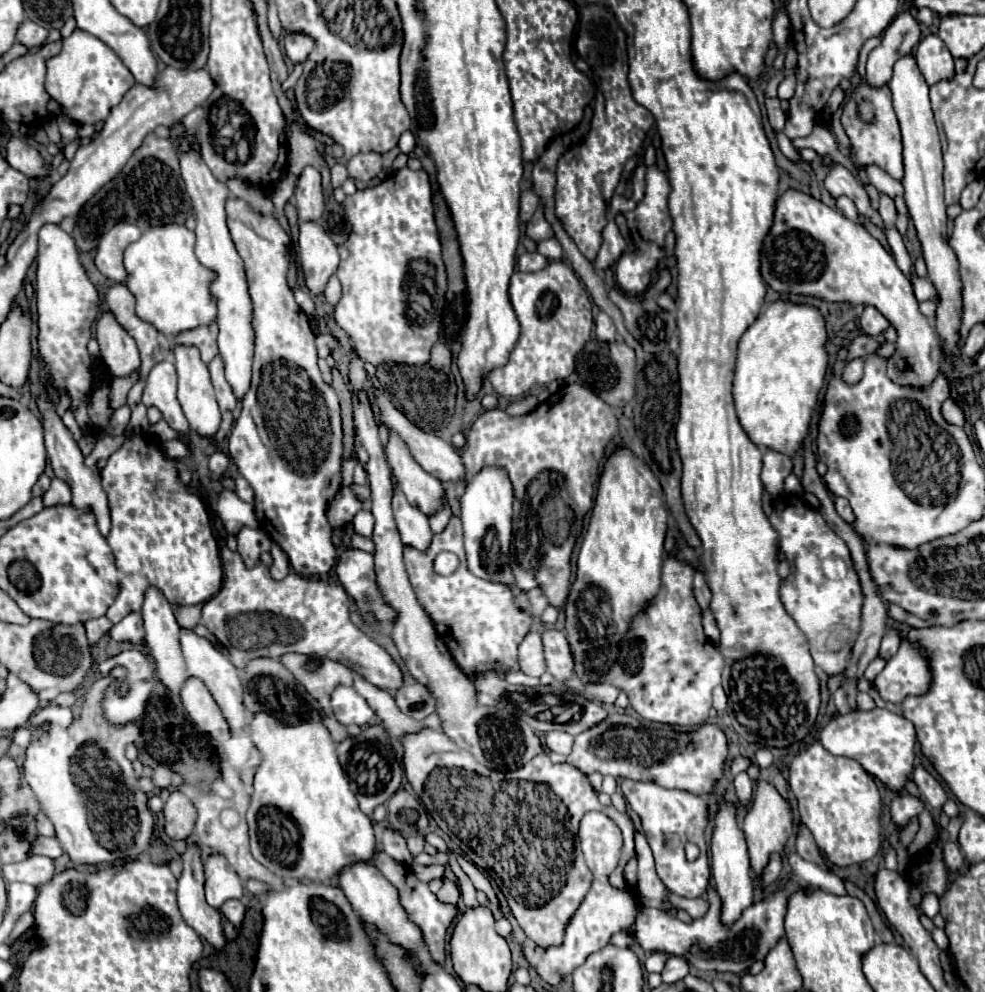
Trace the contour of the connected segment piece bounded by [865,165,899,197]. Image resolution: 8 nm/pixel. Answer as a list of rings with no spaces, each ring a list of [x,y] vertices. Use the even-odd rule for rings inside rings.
[[[867,165],[867,167],[865,167],[865,171],[867,171],[869,181],[871,181],[871,185],[873,185],[875,189],[879,189],[879,191],[887,193],[889,197],[899,195],[897,181],[895,181],[893,177],[889,177],[881,167],[877,167],[877,165]]]

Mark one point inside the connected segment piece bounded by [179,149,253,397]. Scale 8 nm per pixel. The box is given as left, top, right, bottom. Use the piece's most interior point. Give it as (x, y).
(215, 250)

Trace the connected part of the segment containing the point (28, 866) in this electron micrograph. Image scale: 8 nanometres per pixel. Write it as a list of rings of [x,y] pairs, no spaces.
[[[33,855],[21,863],[13,863],[13,865],[3,865],[3,879],[7,883],[13,881],[25,881],[31,883],[35,887],[45,885],[51,877],[55,875],[55,867],[53,867],[53,859],[49,857],[41,857],[41,855]]]

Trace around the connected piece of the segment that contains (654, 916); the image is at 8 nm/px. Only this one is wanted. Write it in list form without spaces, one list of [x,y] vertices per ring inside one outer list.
[[[789,881],[785,885],[785,891],[767,897],[765,901],[753,903],[749,909],[743,911],[743,915],[733,923],[725,925],[721,923],[721,899],[713,887],[707,889],[709,893],[709,910],[705,917],[693,919],[691,923],[680,921],[676,917],[667,915],[661,909],[643,909],[637,915],[637,943],[645,951],[663,951],[669,955],[685,957],[687,963],[695,969],[703,971],[731,971],[731,973],[743,973],[751,967],[753,961],[765,959],[767,951],[783,937],[783,917],[785,917],[785,897],[789,897],[797,889],[795,881]]]

